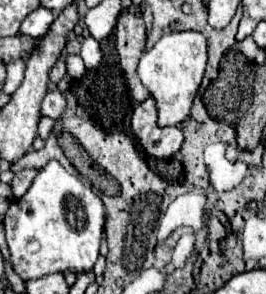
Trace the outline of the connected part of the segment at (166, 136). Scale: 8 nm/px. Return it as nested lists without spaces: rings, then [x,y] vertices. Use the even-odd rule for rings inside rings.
[[[147,98],[145,102],[135,106],[131,128],[139,144],[145,148],[145,152],[155,158],[175,156],[185,142],[181,126],[167,126],[167,128],[157,126],[157,110],[153,98]]]

